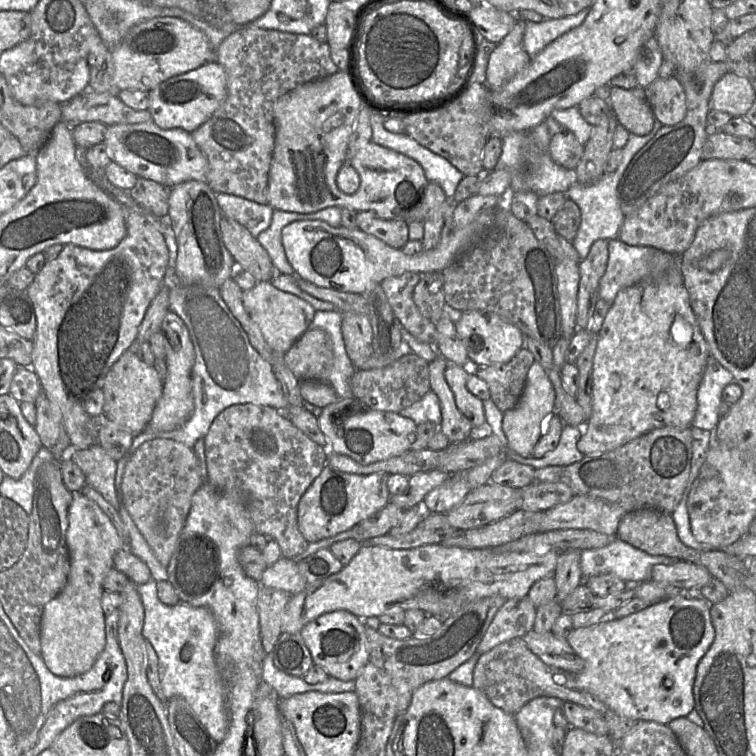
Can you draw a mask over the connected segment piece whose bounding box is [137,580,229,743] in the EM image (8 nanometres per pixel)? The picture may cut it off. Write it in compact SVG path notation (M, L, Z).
M157 582L139 585L138 592L144 608L144 639L154 648L159 659L160 688L163 700L183 698L212 738L220 743L229 726L227 691L217 669L213 650L217 641L217 624L206 608L178 602L167 606L157 596Z

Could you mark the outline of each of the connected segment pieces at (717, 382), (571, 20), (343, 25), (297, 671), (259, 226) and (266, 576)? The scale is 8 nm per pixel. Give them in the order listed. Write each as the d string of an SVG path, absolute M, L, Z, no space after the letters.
M710 355L697 392L697 409L692 428L708 431L716 428L720 420L719 408L723 401L723 389L732 382L733 375Z
M586 7L576 14L548 19L544 18L541 22L526 22L523 34L523 48L534 58L548 44L579 26L586 18L590 7Z
M331 2L324 25L327 29L327 41L330 48L346 49L349 52L355 32L355 14L340 2Z
M281 633L271 656L279 671L292 677L302 678L313 666L311 654L300 635Z
M231 194L215 195L221 214L243 225L255 239L270 227L274 209L268 204L258 204Z
M283 557L265 569L258 584L261 588L281 590L290 596L299 594L307 587L298 564Z

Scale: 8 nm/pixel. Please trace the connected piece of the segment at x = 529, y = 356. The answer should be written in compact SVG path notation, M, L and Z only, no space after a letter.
M521 348L509 362L479 367L474 373L487 383L491 399L505 413L518 403L534 362L533 354Z

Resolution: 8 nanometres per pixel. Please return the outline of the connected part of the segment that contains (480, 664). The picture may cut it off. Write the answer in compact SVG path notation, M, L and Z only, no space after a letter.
M517 637L517 638L513 638L507 642L501 643L497 646L495 646L494 648L492 648L491 650L489 650L488 652L482 654L479 658L479 660L477 661L475 668L473 670L473 683L472 683L472 687L474 687L475 689L479 690L480 692L482 692L483 694L486 695L486 697L489 699L489 701L495 706L498 707L500 709L502 709L504 712L508 713L508 714L512 714L515 715L526 703L528 703L530 700L537 698L537 697L541 697L541 696L547 696L547 697L555 697L558 699L563 700L564 702L573 702L576 704L579 704L581 706L584 706L586 708L589 709L593 709L597 712L599 712L607 726L608 726L608 736L615 742L620 742L621 739L629 732L631 731L634 726L636 725L636 722L641 722L641 721L632 721L630 719L627 719L625 717L622 717L620 715L618 715L617 713L615 713L614 711L612 711L611 709L609 709L603 702L601 702L598 698L596 698L595 696L593 696L592 694L590 694L589 692L585 691L584 689L582 689L578 683L575 680L575 674L569 673L567 671L564 671L560 668L554 667L554 666L550 666L545 664L540 658L538 658L534 653L532 653L532 651L528 648L526 642L524 641L523 638Z

